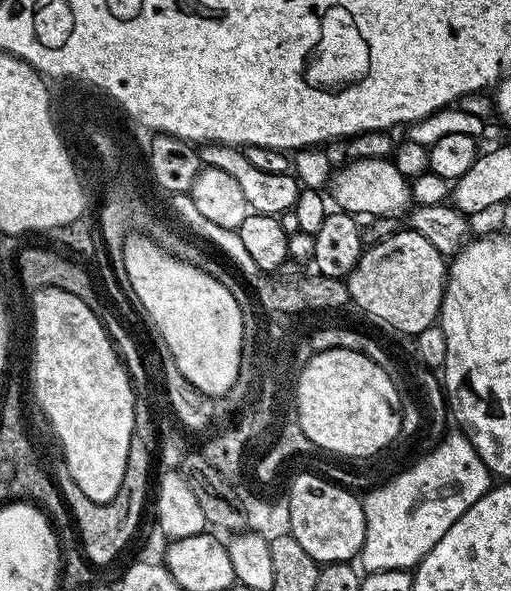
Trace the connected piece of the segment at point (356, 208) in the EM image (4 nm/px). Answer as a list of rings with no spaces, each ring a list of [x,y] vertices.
[[[356,158],[340,165],[332,173],[329,183],[330,197],[340,211],[352,216],[371,214],[372,219],[398,219],[399,214],[406,215],[411,201],[411,183],[405,175],[397,172],[394,161],[387,158]]]

